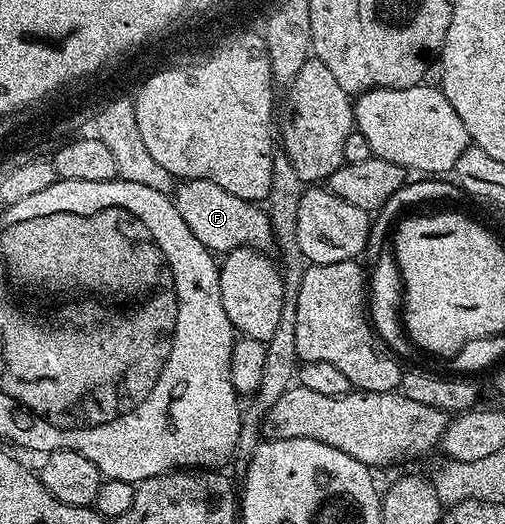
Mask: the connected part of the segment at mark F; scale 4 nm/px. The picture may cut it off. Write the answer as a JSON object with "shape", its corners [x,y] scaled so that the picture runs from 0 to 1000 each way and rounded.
{"shape":[[[370,340],[352,345],[347,355],[347,391],[354,412],[362,412],[362,427],[378,435],[386,458],[394,458],[394,466],[402,466],[424,487],[450,487],[475,469],[525,481],[535,475],[531,469],[543,468],[531,406],[507,385],[457,374],[457,366],[434,359],[434,351],[418,351],[418,344]]]}

